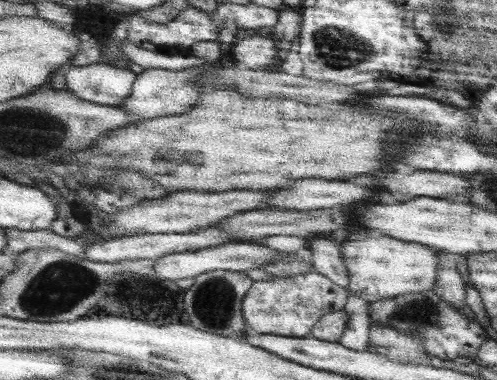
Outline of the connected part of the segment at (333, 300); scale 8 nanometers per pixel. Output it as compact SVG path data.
M315 271L294 278L276 278L256 281L244 298L242 313L248 322L248 333L307 337L322 317L344 310L350 292Z

